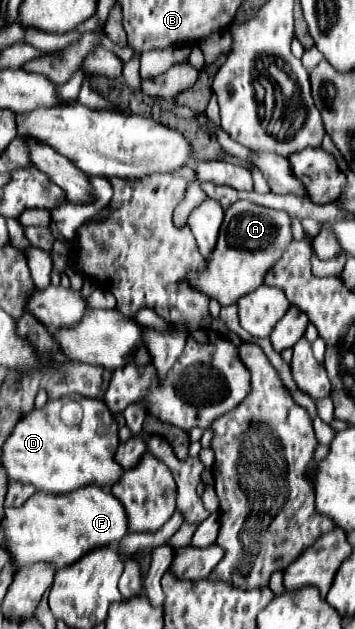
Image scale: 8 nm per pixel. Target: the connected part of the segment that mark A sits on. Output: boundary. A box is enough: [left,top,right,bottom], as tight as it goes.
[189,201,291,305]

